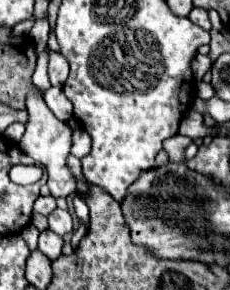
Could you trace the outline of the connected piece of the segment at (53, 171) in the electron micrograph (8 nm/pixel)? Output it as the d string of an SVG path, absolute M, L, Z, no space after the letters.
M41 94L27 96L27 112L29 112L29 122L25 124L25 134L21 138L23 150L37 164L41 164L41 166L47 168L47 172L49 172L47 186L51 190L51 196L55 196L55 198L57 196L67 198L75 190L73 174L67 168L67 154L69 154L69 148L71 148L71 132L73 130L65 122L61 122L59 118L55 118L55 114L43 102L43 96Z

